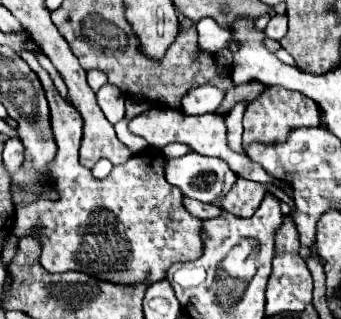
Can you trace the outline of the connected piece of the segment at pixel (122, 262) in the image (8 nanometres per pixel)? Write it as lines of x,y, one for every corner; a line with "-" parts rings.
24,50
20,58
36,72
44,86
58,144
50,172
60,198
56,202
36,200
16,210
18,236
34,234
32,226
42,226
42,230
34,234
42,242
40,264
48,272
76,270
112,284
152,286
166,278
166,270
174,262
198,260
204,252
204,224
184,208
184,194
166,182
164,154
148,146
126,164
114,166
108,178
94,178
92,172
80,164
82,116
60,96
50,74
38,64
32,52

